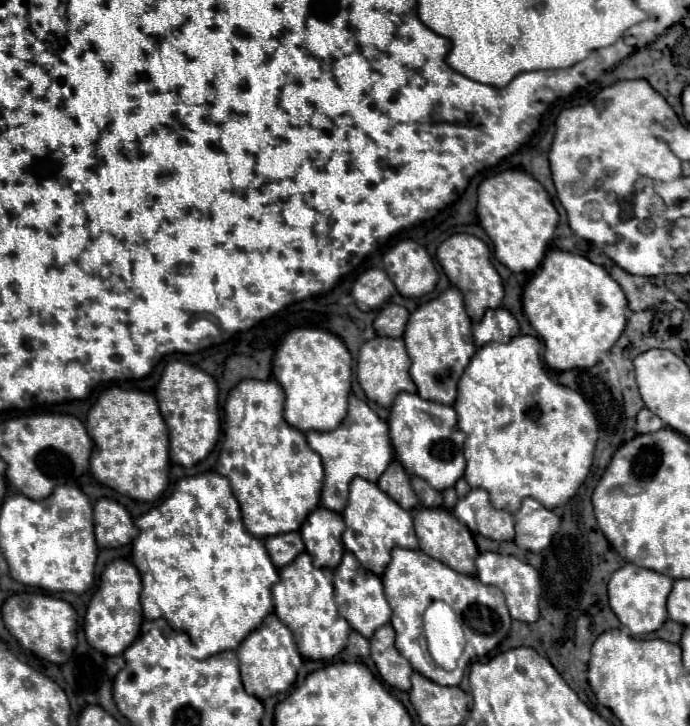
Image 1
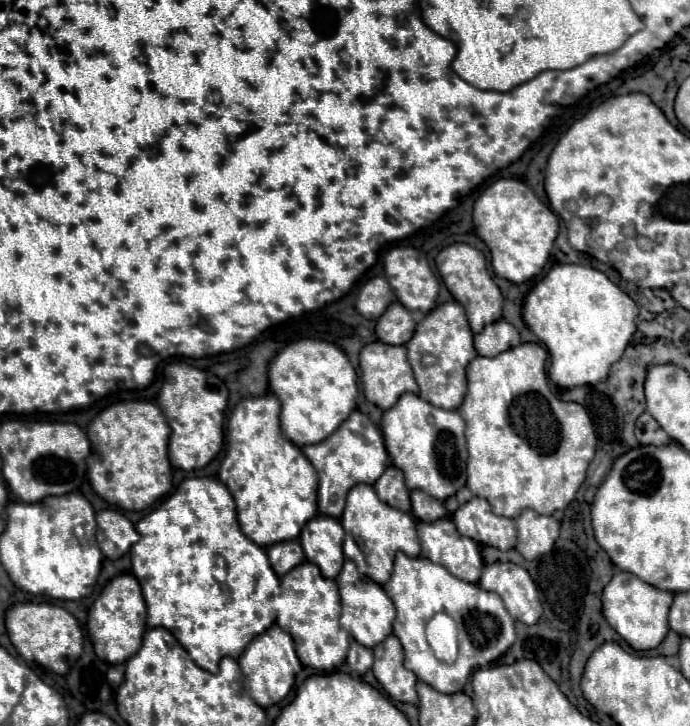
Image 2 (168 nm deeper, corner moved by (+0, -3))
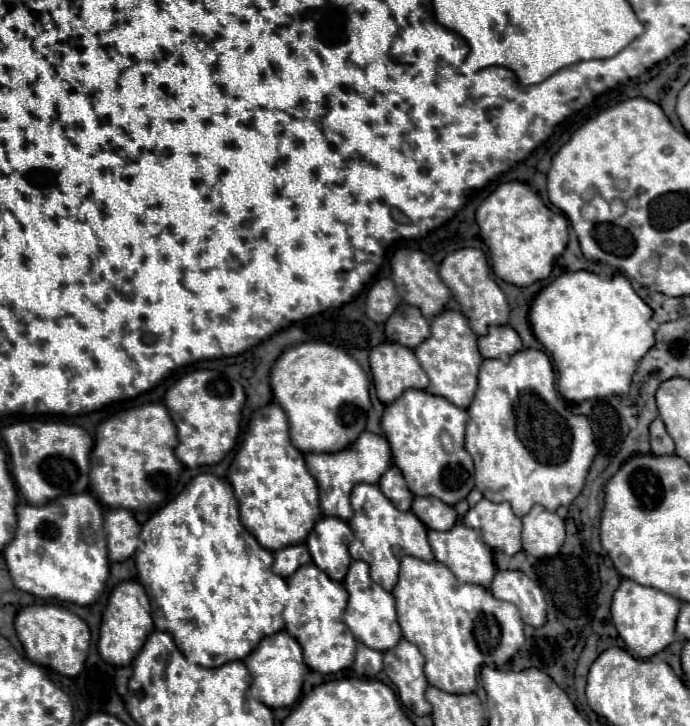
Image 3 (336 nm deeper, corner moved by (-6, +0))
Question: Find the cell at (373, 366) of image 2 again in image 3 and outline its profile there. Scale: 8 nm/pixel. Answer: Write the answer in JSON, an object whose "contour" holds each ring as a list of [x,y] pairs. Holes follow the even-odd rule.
{"contour":[[[381,343],[369,355],[375,391],[381,403],[389,405],[407,389],[427,389],[429,381],[423,373],[415,351],[399,343]]]}

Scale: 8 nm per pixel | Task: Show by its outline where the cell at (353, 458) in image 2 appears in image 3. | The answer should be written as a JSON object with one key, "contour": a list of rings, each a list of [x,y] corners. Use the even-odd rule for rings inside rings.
{"contour":[[[363,431],[345,449],[335,451],[335,453],[305,453],[305,461],[307,461],[311,475],[317,479],[323,515],[349,521],[353,517],[353,509],[349,505],[353,487],[359,483],[377,483],[379,477],[391,467],[391,449],[383,435]]]}

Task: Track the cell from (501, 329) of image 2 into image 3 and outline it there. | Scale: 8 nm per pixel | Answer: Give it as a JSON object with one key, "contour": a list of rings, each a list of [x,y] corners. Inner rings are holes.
{"contour":[[[511,325],[491,327],[487,335],[479,337],[479,351],[483,353],[483,357],[507,359],[521,349],[523,349],[521,337]]]}

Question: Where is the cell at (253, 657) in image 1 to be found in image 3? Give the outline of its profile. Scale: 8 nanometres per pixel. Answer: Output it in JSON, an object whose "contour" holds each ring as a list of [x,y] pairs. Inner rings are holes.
{"contour":[[[279,631],[275,635],[265,637],[255,647],[255,651],[251,651],[251,655],[247,655],[243,659],[243,663],[247,665],[247,669],[251,673],[251,693],[253,693],[253,697],[263,701],[269,709],[289,707],[301,695],[301,685],[303,685],[307,665],[303,661],[301,645],[287,631]]]}

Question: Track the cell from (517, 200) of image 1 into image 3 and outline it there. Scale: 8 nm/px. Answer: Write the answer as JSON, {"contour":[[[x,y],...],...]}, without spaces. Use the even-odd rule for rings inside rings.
{"contour":[[[521,181],[501,183],[477,207],[477,225],[481,239],[491,251],[491,263],[497,277],[517,287],[527,287],[549,277],[555,259],[567,245],[567,219],[561,211],[549,209],[535,189]]]}

